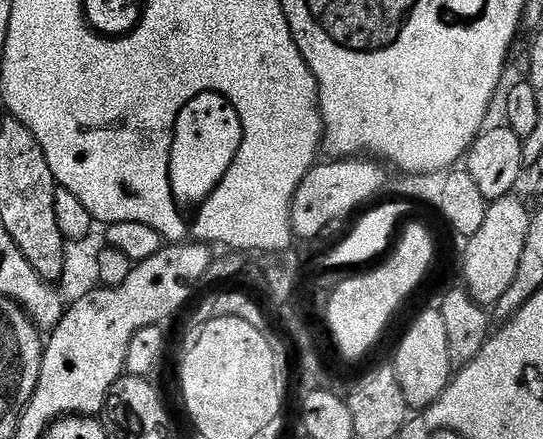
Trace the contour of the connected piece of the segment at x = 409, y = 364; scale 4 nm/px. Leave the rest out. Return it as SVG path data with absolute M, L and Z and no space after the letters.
M436 308L426 310L410 326L410 331L402 338L402 343L398 346L398 351L392 359L394 375L398 377L400 392L404 394L404 400L411 411L421 412L426 407L431 406L450 384L452 377L452 367L448 360L448 336L444 333L444 320Z

